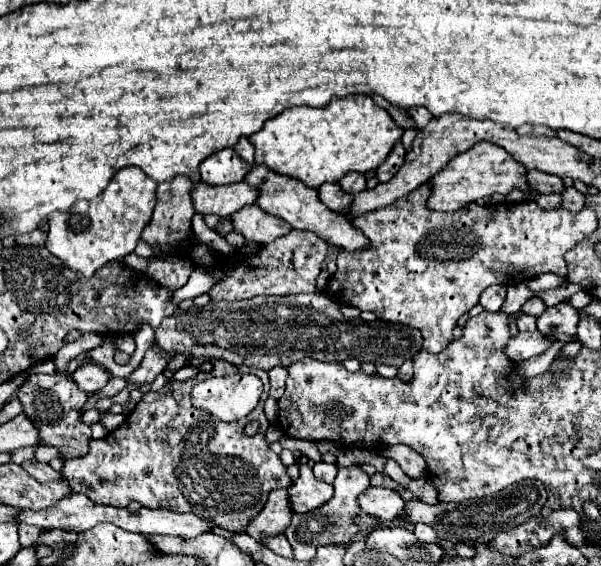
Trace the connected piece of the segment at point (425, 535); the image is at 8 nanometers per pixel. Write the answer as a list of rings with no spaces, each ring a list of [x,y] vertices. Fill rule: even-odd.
[[[415,524],[413,532],[423,542],[435,542],[437,540],[437,534],[435,534],[435,530],[429,524]]]

